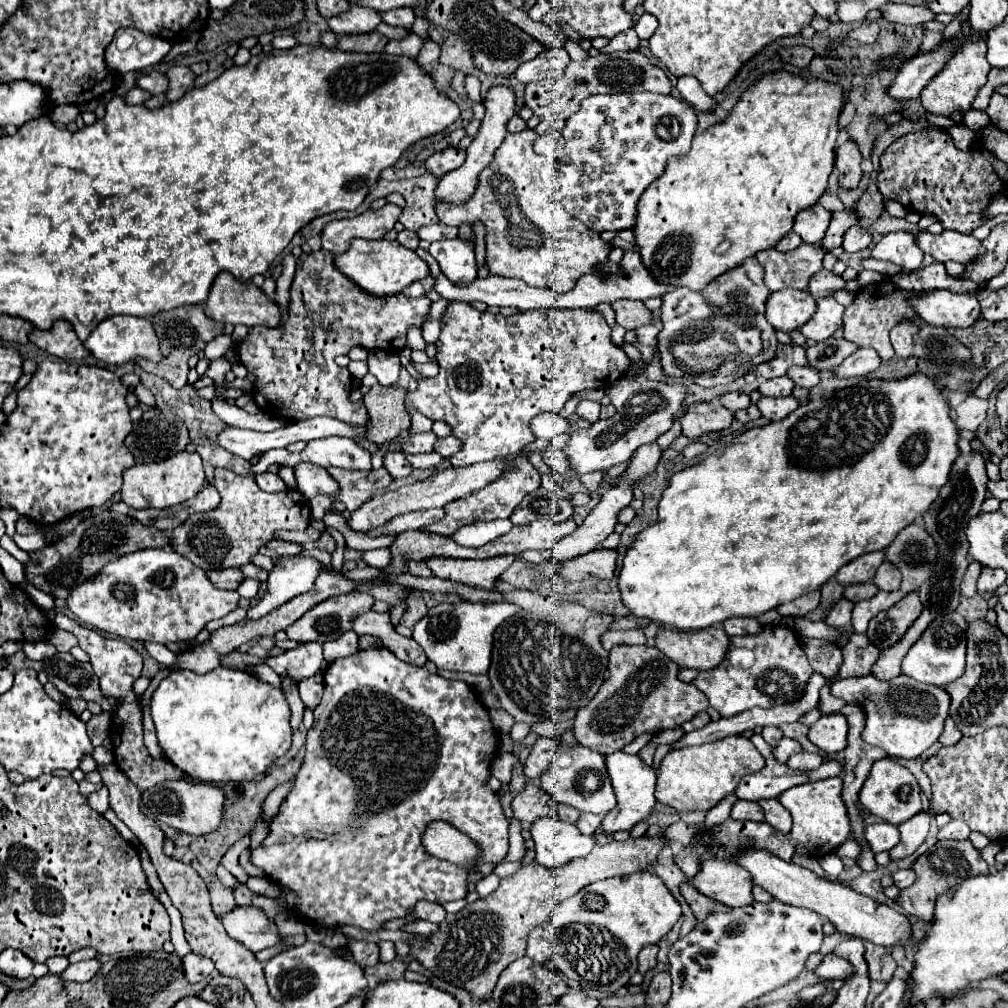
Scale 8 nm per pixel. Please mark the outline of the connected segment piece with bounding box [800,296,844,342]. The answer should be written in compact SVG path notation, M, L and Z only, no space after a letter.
M832 296L818 300L818 308L814 316L800 328L804 338L812 340L826 340L830 338L840 326L842 326L842 316L844 316L844 306L838 304Z

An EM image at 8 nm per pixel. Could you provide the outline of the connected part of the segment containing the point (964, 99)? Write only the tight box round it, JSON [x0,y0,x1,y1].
[920,40,990,116]

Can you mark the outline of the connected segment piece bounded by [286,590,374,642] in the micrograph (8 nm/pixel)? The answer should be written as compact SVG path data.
M348 592L344 596L332 596L326 602L308 610L296 624L288 626L286 636L296 642L326 642L338 640L352 628L352 622L370 610L374 598L368 592Z

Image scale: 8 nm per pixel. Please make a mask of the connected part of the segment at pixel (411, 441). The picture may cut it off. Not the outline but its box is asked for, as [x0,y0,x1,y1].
[402,430,436,454]

